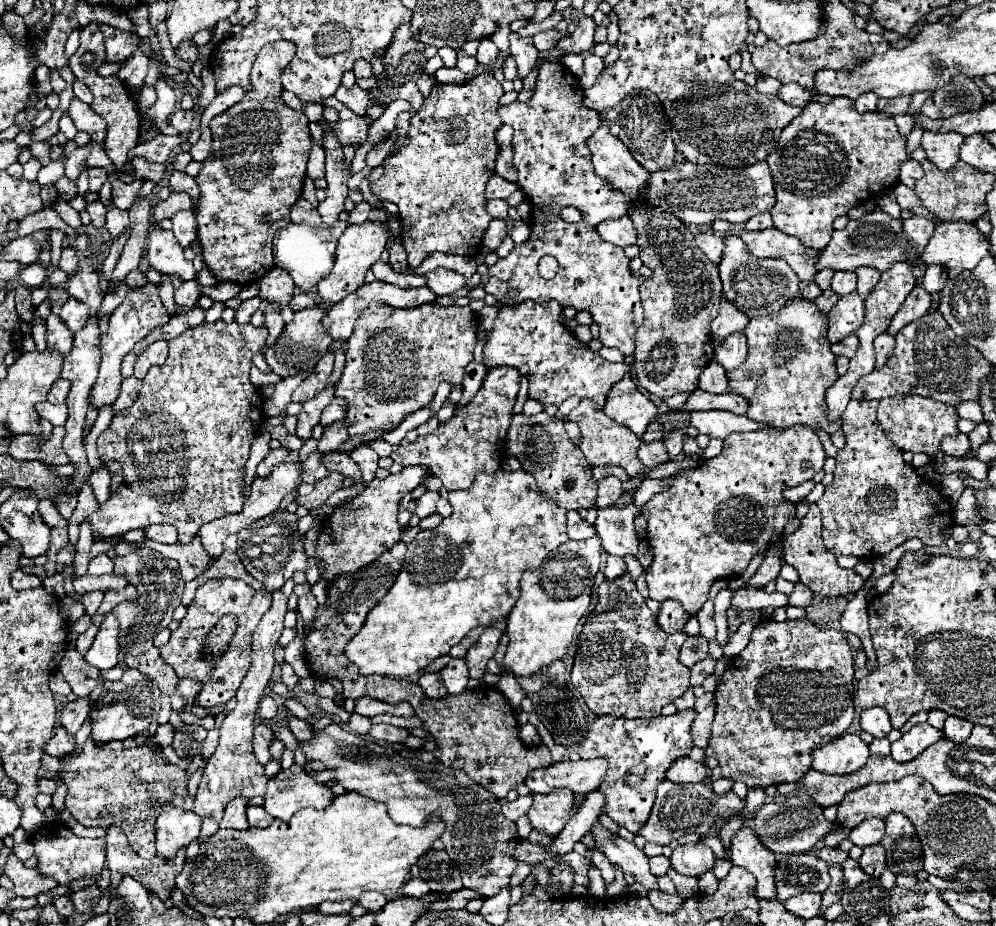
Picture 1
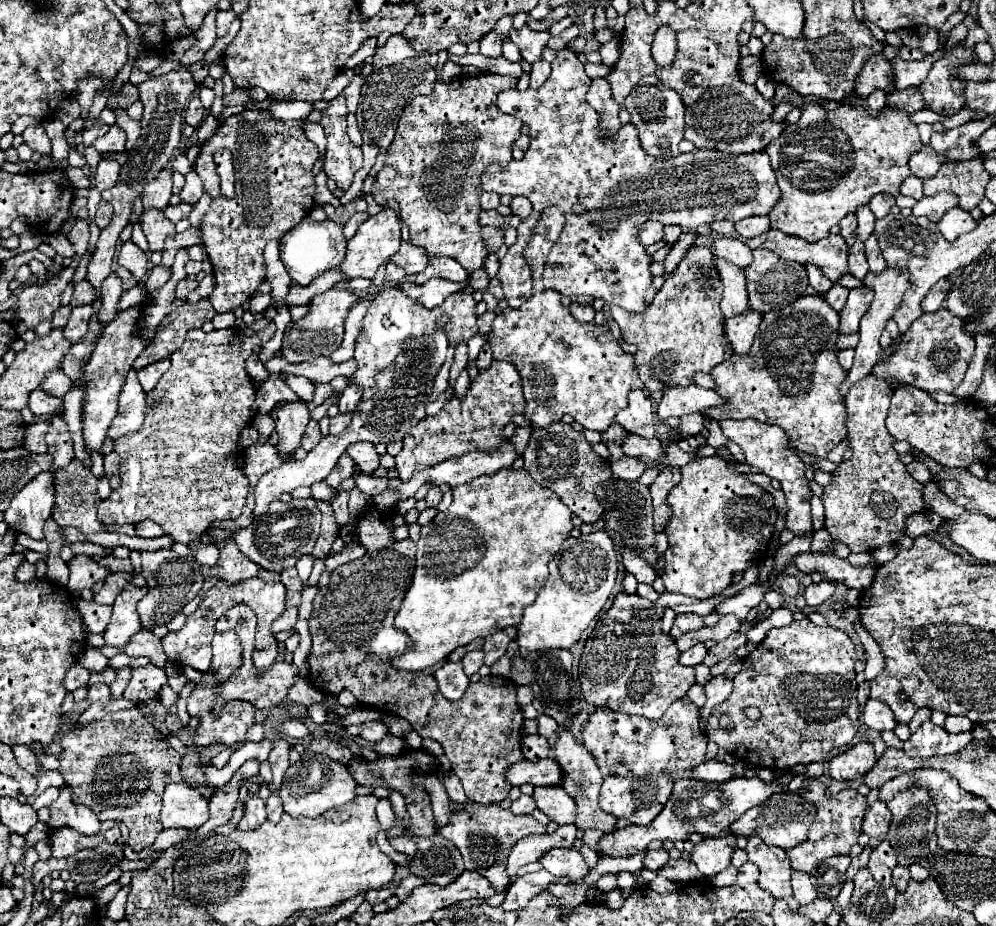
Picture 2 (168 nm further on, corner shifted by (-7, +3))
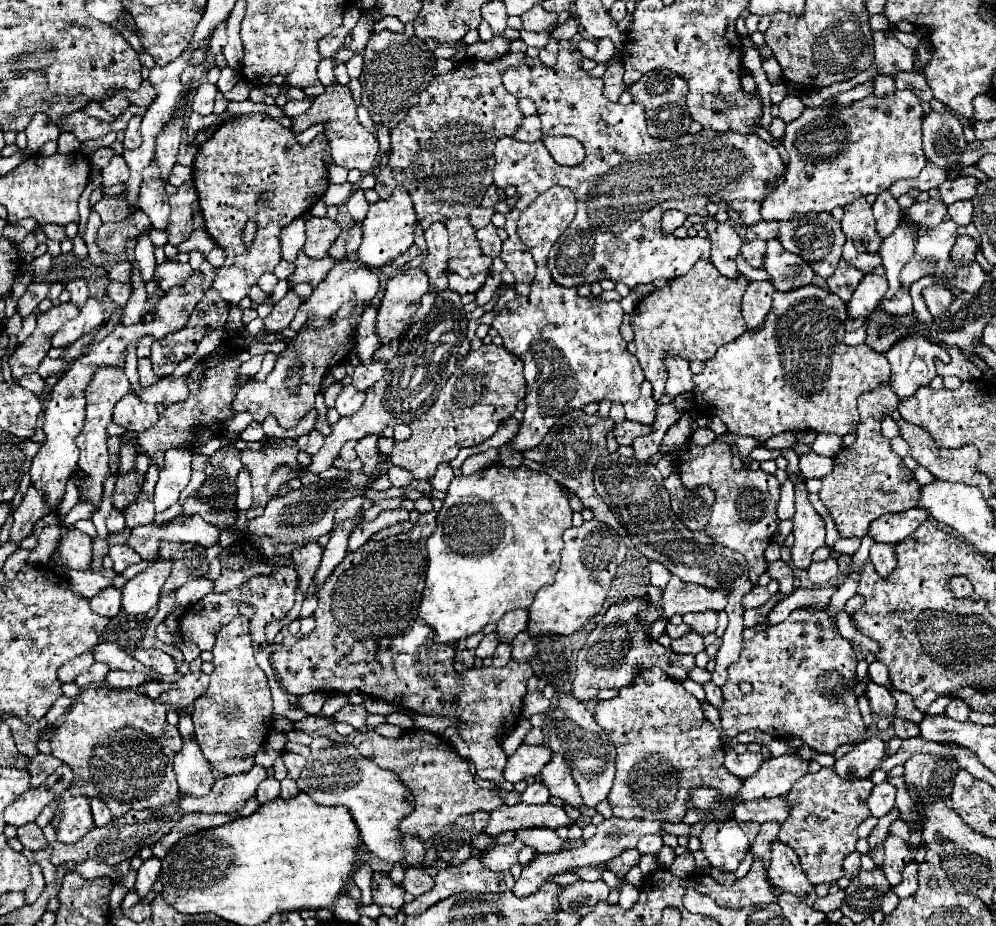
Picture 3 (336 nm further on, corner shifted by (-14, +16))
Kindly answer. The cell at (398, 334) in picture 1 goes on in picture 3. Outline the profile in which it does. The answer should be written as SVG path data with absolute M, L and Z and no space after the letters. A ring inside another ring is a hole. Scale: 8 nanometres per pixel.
M416 267L387 282L377 314L377 334L383 344L401 336L409 328L413 314L420 307L421 297L428 291L429 281L426 272Z

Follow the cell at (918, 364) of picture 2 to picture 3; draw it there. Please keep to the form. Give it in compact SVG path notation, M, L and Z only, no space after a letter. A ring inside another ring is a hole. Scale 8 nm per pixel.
M933 284L933 286L925 288L925 290L921 292L921 296L925 298L925 304L929 306L929 312L931 312L933 316L943 314L943 312L949 308L951 300L955 298L953 292L949 292L949 290L947 290L945 286L941 286L941 284Z

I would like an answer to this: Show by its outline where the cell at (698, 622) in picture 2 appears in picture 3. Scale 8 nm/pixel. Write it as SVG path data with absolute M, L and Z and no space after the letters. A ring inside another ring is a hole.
M707 610L707 612L689 612L687 616L683 616L683 622L691 626L691 630L695 630L701 636L707 636L711 632L715 632L717 628L717 612L715 610Z

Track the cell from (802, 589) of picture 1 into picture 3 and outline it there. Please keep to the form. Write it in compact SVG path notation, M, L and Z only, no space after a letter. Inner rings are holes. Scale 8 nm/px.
M829 558L825 562L813 562L807 572L809 572L809 578L815 586L829 586L831 582L837 580L839 566L837 566L835 558Z

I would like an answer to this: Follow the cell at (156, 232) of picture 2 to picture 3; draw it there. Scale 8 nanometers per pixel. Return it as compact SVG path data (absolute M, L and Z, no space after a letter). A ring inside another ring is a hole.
M155 160L143 170L143 188L139 190L139 208L151 218L153 228L165 230L169 218L169 202L165 182L159 178L159 166Z

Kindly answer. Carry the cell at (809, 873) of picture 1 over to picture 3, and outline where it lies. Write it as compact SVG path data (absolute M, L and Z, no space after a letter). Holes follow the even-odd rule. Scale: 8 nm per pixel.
M851 852L847 856L847 860L843 862L843 868L845 868L847 876L855 876L861 870L861 854L859 852Z

